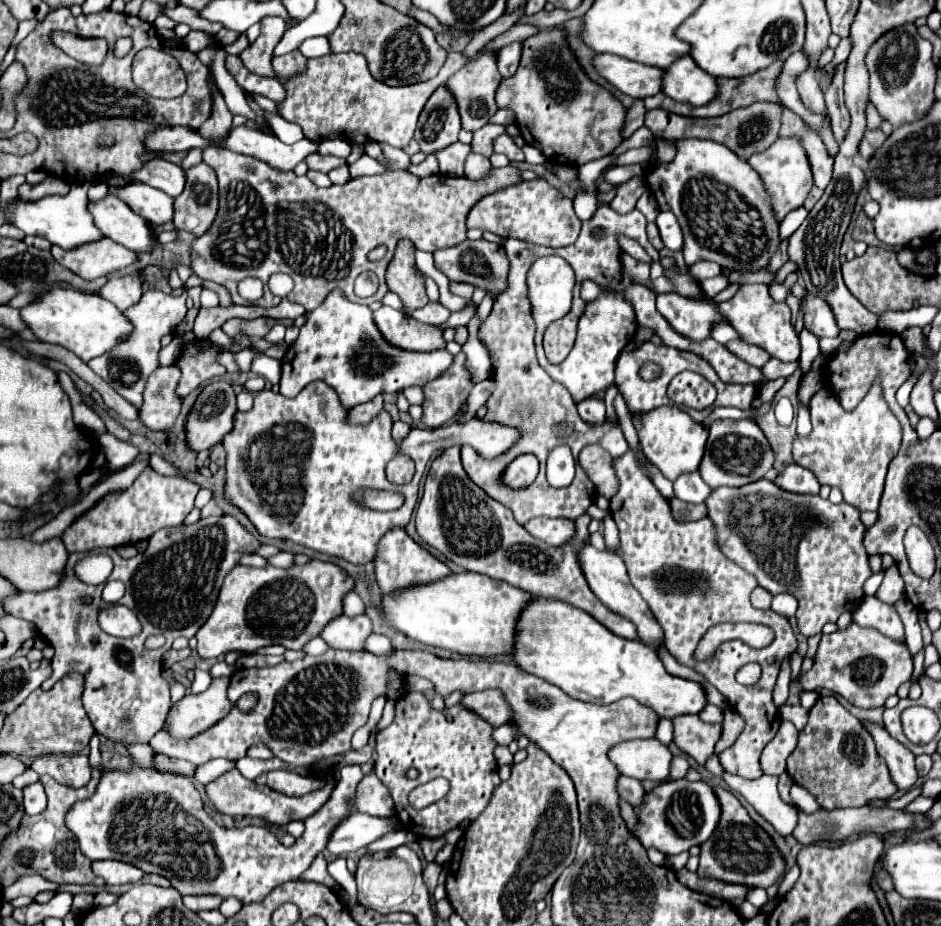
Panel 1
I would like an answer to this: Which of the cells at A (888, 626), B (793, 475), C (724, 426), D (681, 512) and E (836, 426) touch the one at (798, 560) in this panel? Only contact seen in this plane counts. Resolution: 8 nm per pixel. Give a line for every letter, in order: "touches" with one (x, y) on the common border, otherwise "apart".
A: touches (858, 604)
B: touches (792, 492)
C: touches (736, 486)
D: touches (706, 509)
E: touches (851, 505)

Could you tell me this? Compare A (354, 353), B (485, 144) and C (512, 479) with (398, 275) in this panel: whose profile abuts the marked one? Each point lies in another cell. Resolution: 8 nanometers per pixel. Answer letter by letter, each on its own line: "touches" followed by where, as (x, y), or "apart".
A: apart
B: apart
C: apart

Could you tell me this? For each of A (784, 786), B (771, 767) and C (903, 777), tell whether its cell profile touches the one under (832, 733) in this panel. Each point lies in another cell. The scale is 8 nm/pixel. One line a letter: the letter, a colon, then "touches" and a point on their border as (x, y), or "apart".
A: touches (790, 776)
B: touches (792, 752)
C: touches (880, 756)

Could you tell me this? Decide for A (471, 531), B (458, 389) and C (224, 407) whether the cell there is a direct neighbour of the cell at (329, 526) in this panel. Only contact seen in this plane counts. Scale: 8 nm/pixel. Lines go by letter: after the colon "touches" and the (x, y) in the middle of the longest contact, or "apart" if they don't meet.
A: touches (450, 446)
B: touches (441, 425)
C: touches (230, 430)

